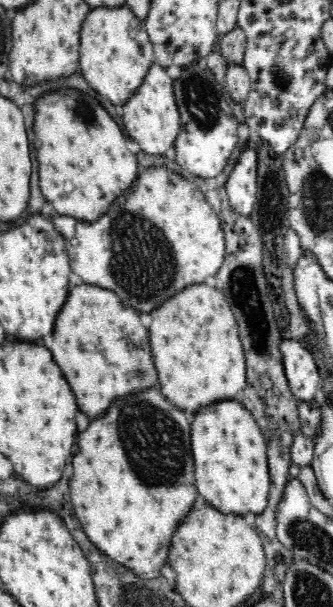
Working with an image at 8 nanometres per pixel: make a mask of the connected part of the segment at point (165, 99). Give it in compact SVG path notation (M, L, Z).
M156 61L151 65L143 83L128 103L125 103L122 120L128 137L139 143L143 153L163 157L171 147L175 147L175 141L181 133L181 116L175 99L173 81L167 75L166 68Z

